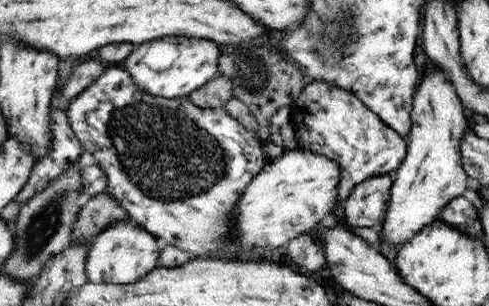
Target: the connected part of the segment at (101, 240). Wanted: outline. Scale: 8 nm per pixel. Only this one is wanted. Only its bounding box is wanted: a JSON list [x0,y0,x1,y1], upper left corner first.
[85,218,163,284]

